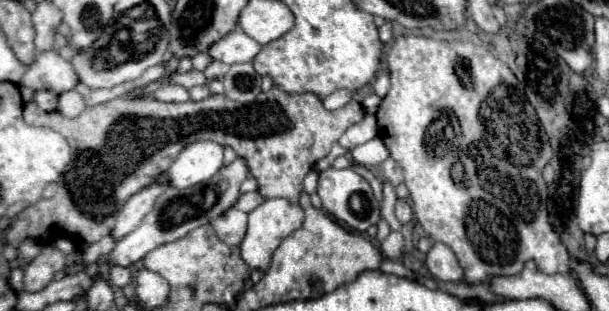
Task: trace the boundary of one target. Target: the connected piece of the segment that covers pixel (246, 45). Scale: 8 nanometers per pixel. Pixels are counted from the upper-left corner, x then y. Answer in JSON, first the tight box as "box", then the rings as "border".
{"box":[206,29,262,65],"border":[[[236,29],[236,31],[230,31],[228,35],[224,35],[222,39],[218,39],[216,43],[212,43],[206,53],[212,59],[218,59],[226,65],[234,65],[234,63],[252,61],[260,49],[262,49],[260,43],[256,43],[244,31]]]}

